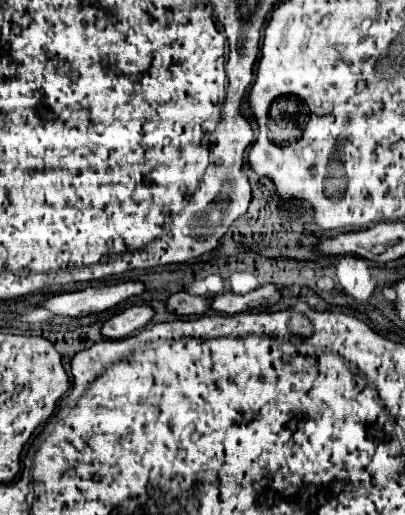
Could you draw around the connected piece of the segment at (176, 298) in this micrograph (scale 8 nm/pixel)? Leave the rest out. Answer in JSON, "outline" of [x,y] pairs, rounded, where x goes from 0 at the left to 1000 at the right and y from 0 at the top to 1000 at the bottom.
{"outline":[[[435,567],[410,583],[415,606],[430,606],[440,614],[479,614],[504,610],[514,602],[514,579],[474,575],[464,567]]]}

